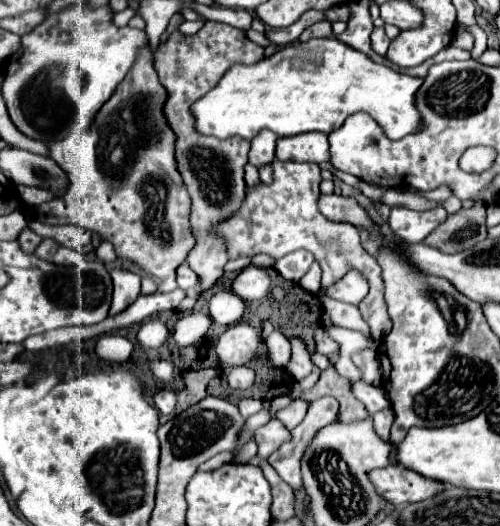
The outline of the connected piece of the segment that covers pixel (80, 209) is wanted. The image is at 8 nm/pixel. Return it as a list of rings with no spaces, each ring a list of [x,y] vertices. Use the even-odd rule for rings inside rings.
[[[144,47],[136,59],[136,65],[118,85],[116,93],[104,107],[98,111],[92,129],[88,135],[72,135],[64,141],[50,145],[52,159],[70,175],[70,181],[76,185],[78,193],[64,193],[54,201],[48,201],[40,207],[32,207],[32,217],[42,223],[76,223],[84,229],[98,231],[102,239],[114,243],[118,257],[136,261],[150,275],[160,279],[160,290],[169,292],[177,287],[176,269],[184,263],[188,251],[194,247],[190,233],[190,195],[182,183],[182,177],[176,169],[174,159],[174,133],[168,127],[162,107],[166,101],[166,91],[158,81],[158,75],[152,65],[152,55]]]

